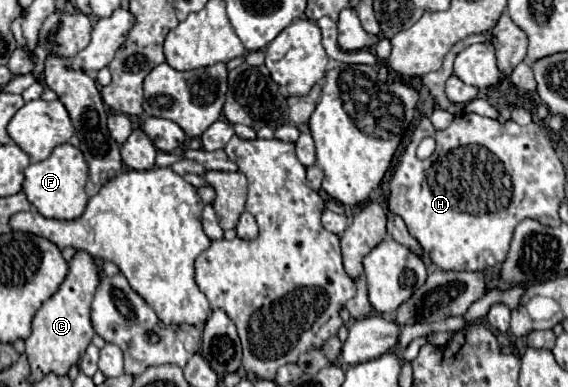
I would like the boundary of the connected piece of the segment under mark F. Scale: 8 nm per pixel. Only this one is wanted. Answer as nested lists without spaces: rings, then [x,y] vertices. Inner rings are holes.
[[[65,143],[53,149],[53,153],[39,163],[31,163],[25,169],[25,181],[23,191],[35,209],[47,217],[47,219],[75,219],[85,211],[87,195],[85,195],[85,183],[89,177],[89,167],[85,163],[83,153]]]

